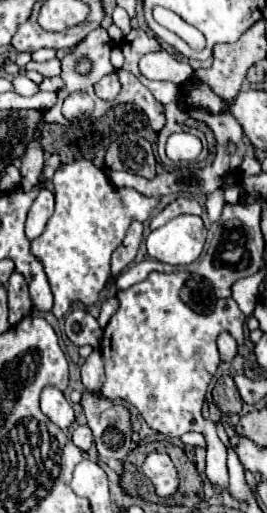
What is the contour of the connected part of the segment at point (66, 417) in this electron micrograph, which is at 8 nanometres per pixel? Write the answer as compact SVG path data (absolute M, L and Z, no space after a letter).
M46 387L42 391L40 409L62 431L68 431L74 425L74 409L68 403L68 399L64 397L64 393L58 391L56 387Z

